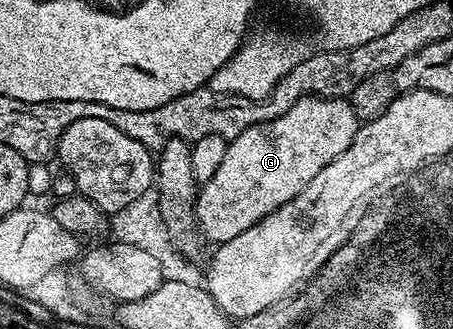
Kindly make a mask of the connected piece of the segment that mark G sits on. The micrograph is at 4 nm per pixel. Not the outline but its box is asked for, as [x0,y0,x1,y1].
[195,96,361,246]

